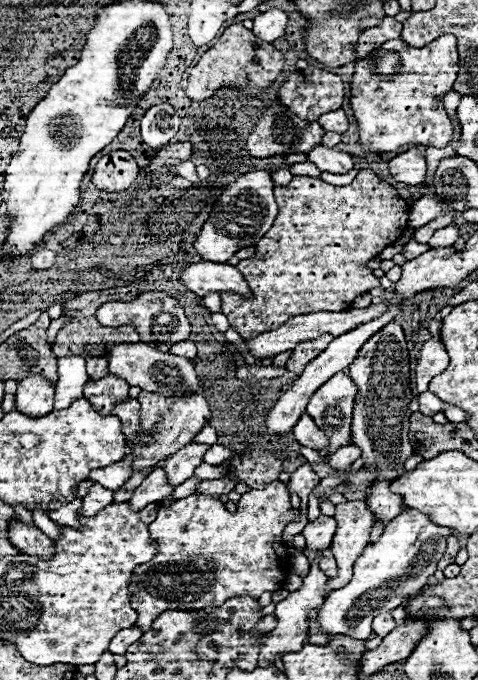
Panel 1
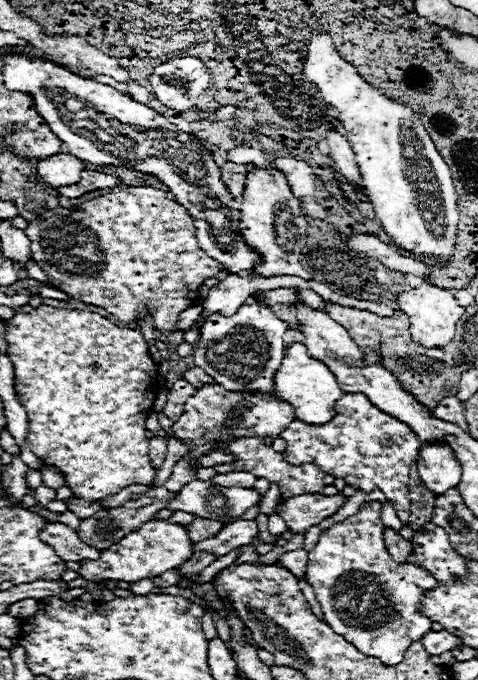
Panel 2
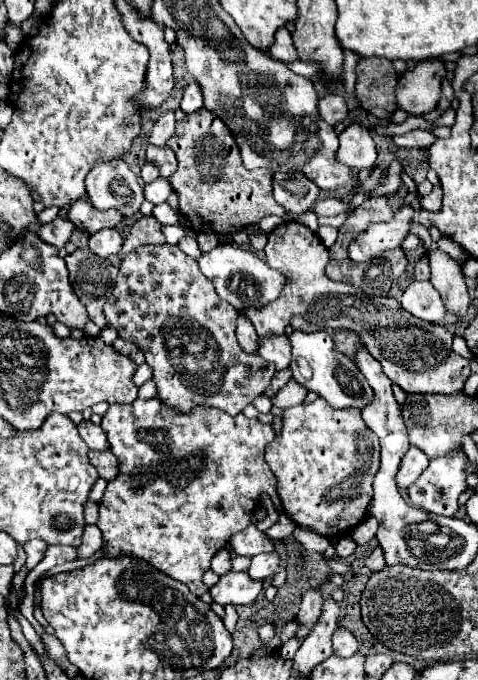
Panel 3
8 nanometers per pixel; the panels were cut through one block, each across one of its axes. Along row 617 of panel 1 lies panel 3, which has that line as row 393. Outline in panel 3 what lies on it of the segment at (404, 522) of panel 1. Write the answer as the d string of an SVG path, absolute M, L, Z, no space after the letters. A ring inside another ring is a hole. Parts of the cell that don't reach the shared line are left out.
M294 330L290 334L290 344L292 344L290 368L292 368L294 380L298 380L302 386L322 396L332 408L338 408L338 410L360 408L362 410L366 404L370 404L370 400L374 400L374 390L370 388L370 384L366 384L366 378L358 370L356 362L340 354L326 332L306 334L306 332Z

